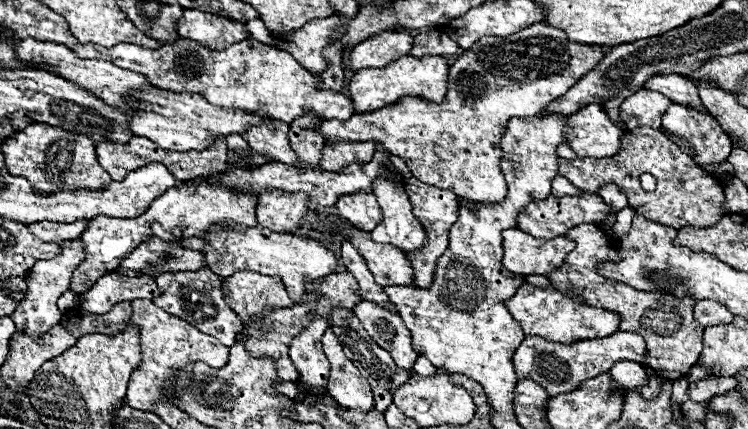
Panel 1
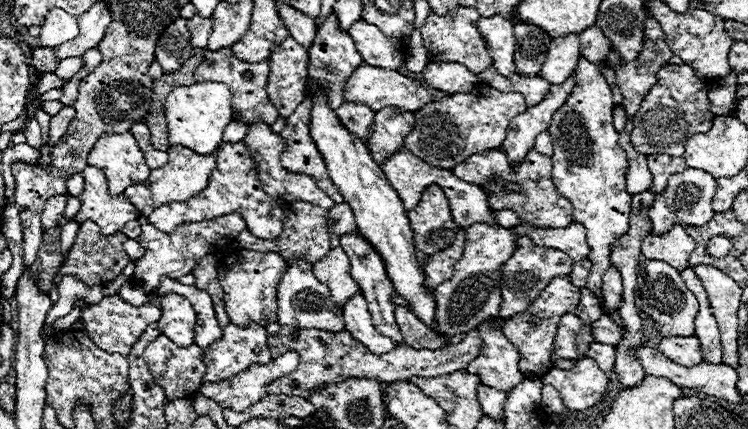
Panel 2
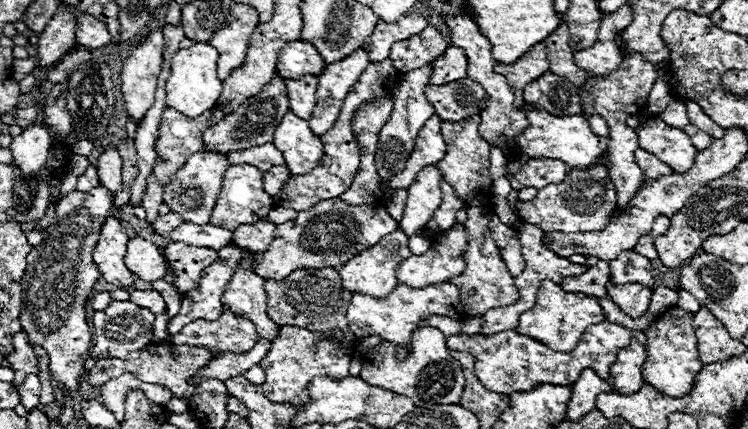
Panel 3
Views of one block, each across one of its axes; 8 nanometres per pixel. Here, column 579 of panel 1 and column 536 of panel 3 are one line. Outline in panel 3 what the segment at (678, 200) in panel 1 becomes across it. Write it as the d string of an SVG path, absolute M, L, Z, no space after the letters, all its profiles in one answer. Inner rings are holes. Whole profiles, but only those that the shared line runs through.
M534 158L530 162L526 162L520 170L520 174L516 176L508 176L512 188L522 190L526 186L534 186L534 188L544 188L548 184L554 182L562 182L568 176L568 166L560 160L550 160L550 158Z

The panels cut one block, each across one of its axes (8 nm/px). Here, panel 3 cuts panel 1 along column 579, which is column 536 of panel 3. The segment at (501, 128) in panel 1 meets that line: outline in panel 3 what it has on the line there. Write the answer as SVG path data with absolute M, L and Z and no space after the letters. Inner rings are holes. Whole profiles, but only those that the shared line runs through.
M536 44L530 52L524 52L514 64L496 64L494 72L506 76L512 92L514 92L514 106L520 108L522 102L522 92L524 88L538 80L540 76L544 76L550 70L548 64L548 52L546 52L546 44Z

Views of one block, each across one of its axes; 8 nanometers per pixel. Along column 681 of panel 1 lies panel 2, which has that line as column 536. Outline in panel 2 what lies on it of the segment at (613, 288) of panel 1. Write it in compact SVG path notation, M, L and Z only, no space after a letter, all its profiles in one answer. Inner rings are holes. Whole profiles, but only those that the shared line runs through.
M556 276L544 292L526 308L526 312L518 312L514 318L504 322L506 338L518 348L520 364L524 376L540 378L552 368L552 344L554 344L554 330L558 328L560 316L564 312L574 312L580 300L580 288L570 282L568 276Z

